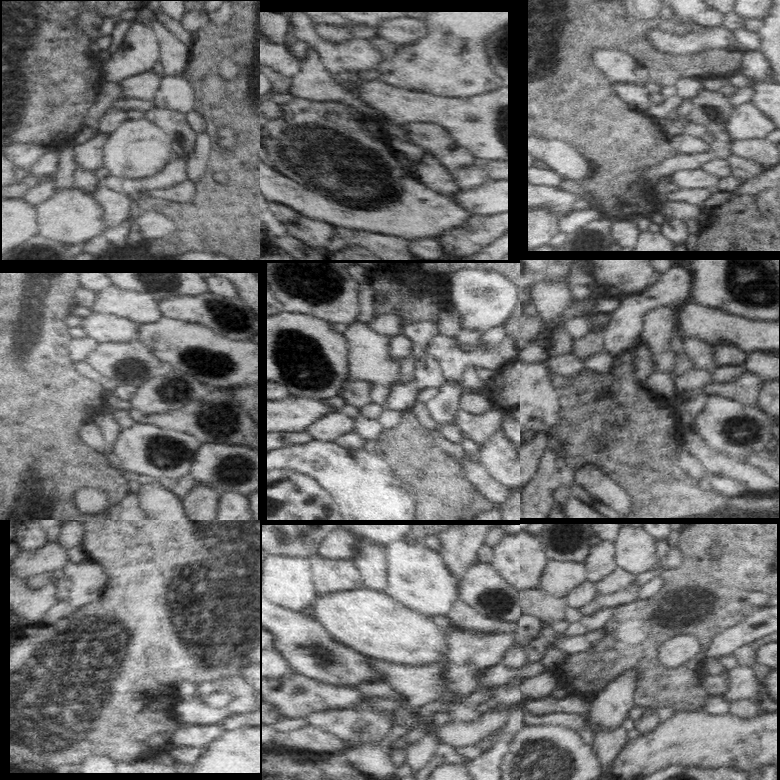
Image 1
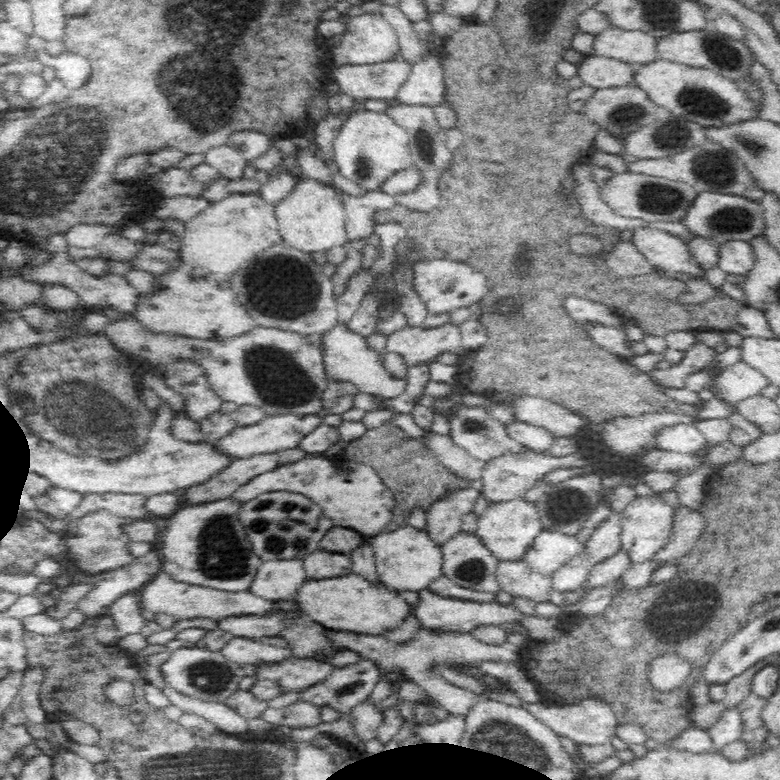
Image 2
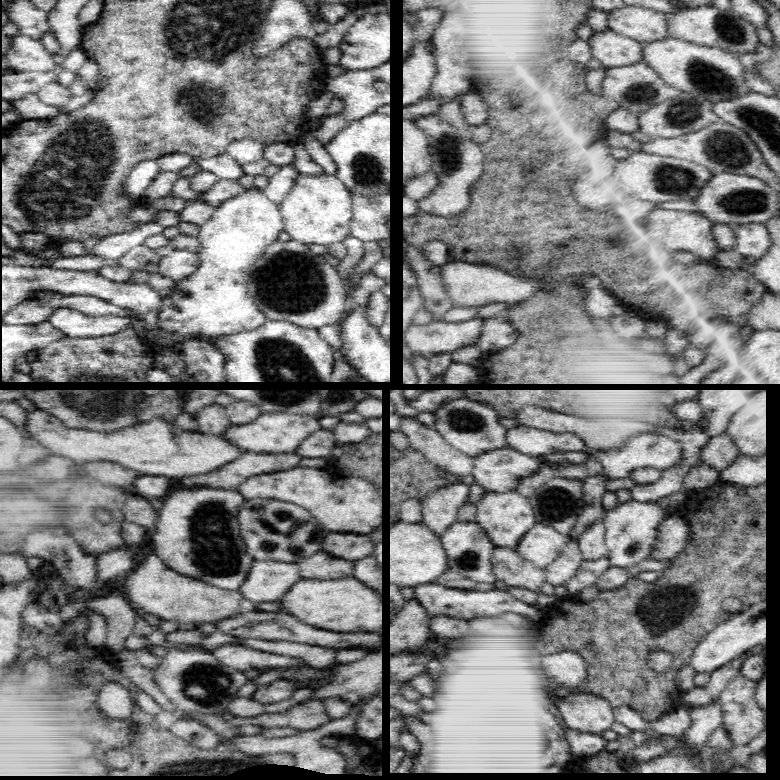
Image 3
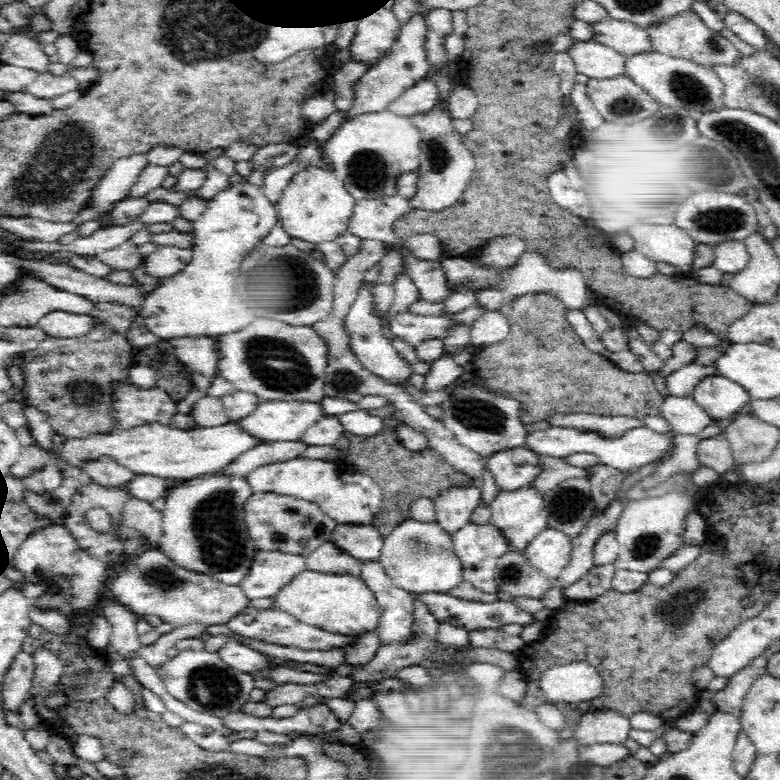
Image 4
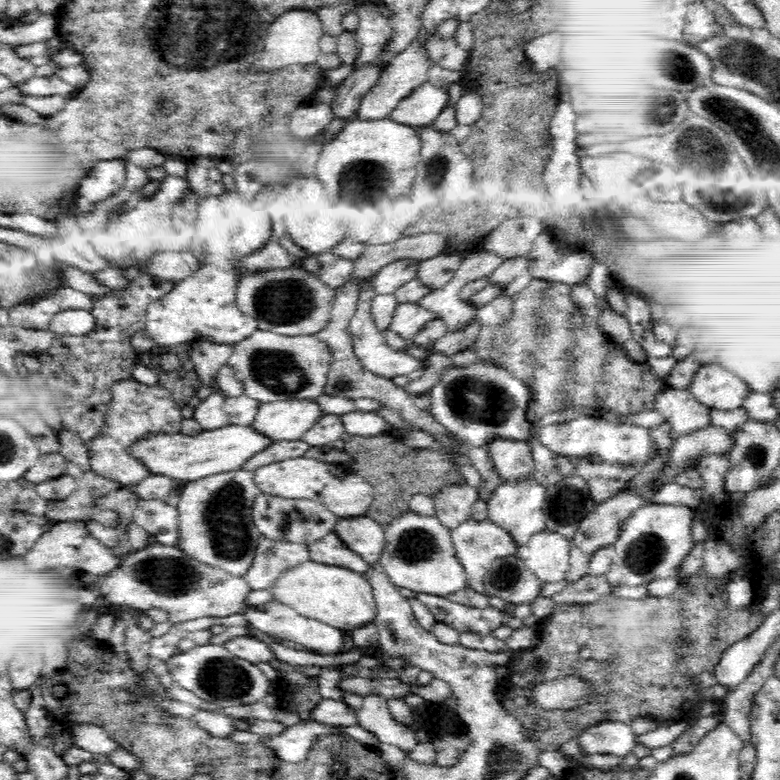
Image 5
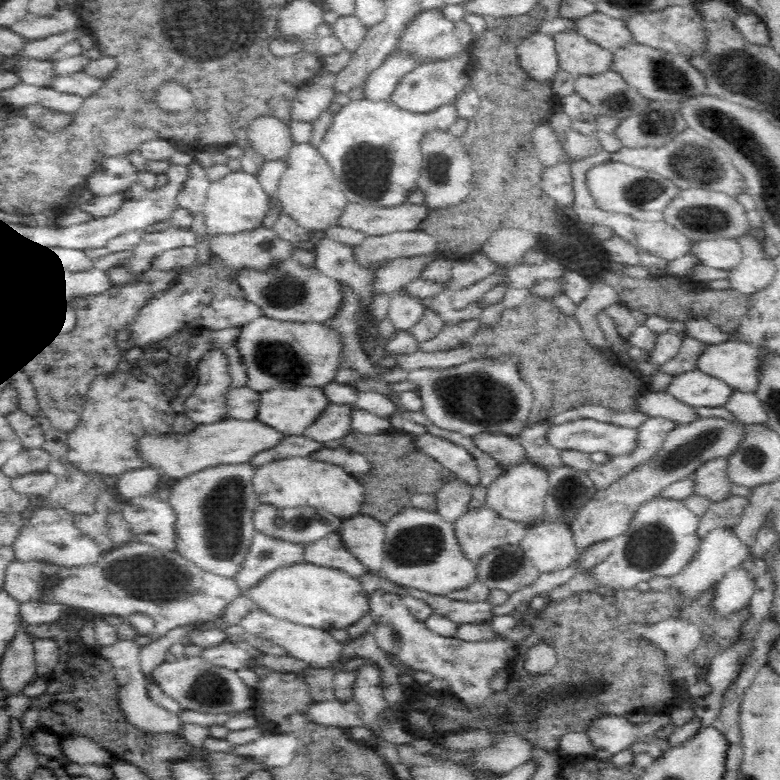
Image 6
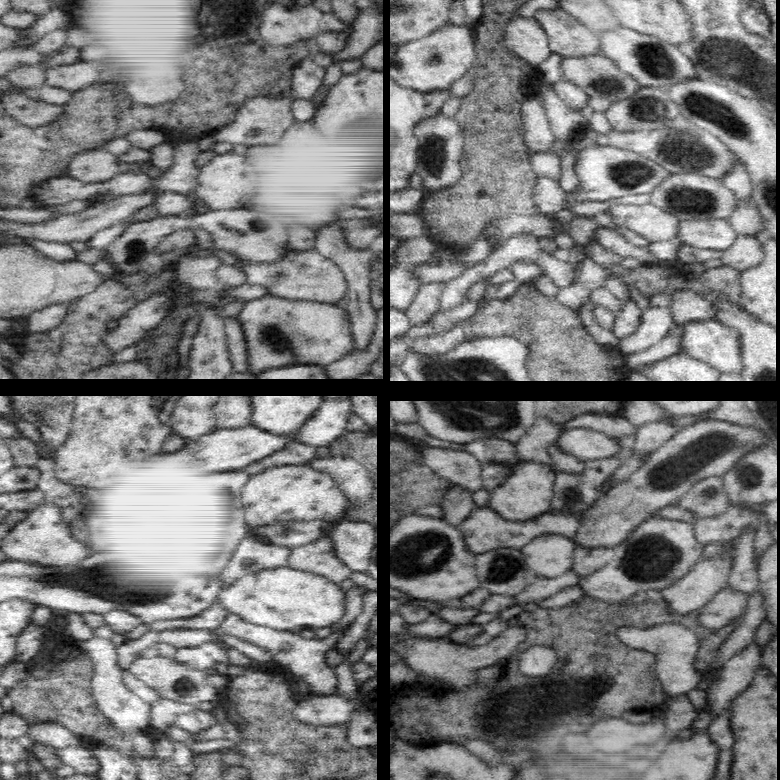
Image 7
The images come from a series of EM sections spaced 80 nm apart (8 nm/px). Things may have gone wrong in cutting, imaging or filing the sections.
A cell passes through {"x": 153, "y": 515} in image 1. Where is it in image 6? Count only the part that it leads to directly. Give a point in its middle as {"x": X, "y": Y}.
{"x": 658, "y": 238}

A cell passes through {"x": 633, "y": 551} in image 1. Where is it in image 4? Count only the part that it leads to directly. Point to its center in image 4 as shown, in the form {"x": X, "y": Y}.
{"x": 650, "y": 530}

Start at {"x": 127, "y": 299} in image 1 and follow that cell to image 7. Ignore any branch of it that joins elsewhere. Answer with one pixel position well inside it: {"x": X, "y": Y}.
{"x": 594, "y": 12}

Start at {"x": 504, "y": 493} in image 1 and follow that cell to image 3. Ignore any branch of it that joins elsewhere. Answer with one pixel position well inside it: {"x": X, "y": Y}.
{"x": 422, "y": 438}

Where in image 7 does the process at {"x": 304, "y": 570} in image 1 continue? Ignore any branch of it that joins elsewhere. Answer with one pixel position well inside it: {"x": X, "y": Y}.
{"x": 253, "y": 556}

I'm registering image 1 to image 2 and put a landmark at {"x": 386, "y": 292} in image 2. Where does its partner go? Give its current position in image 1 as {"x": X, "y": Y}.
{"x": 420, "y": 294}

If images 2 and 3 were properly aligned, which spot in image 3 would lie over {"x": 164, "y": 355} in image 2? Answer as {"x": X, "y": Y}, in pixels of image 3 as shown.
{"x": 183, "y": 349}

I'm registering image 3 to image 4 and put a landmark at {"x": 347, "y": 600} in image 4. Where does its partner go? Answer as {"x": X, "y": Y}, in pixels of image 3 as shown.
{"x": 342, "y": 599}

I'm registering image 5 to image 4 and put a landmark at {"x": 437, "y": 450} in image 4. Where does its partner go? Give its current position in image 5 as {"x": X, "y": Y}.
{"x": 437, "y": 448}

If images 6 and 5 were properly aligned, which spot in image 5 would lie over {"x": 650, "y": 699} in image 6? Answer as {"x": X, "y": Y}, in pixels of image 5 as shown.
{"x": 655, "y": 704}

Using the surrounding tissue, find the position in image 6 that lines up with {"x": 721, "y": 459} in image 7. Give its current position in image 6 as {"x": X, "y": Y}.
{"x": 725, "y": 447}

